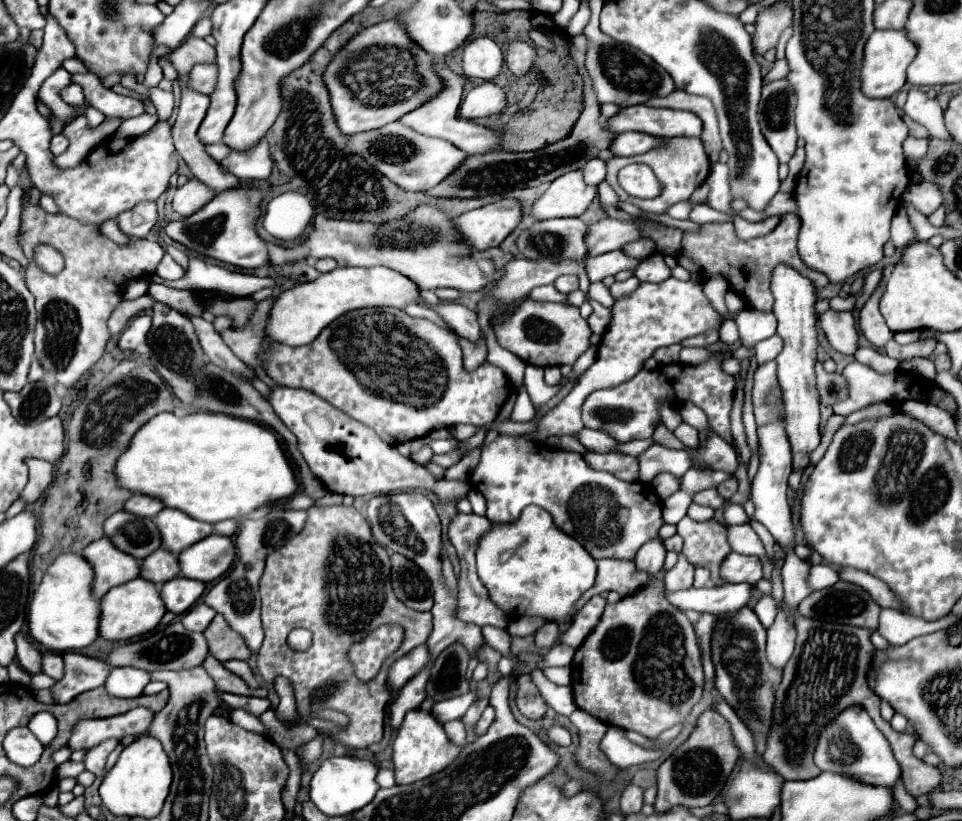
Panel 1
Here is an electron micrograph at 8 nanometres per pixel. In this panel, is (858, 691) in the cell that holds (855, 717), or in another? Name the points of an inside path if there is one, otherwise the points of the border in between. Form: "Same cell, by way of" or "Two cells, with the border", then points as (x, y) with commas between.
Two cells, with the border (829, 724), (846, 708), (860, 705), (866, 709), (866, 712), (868, 712), (870, 718), (872, 718), (880, 731)

